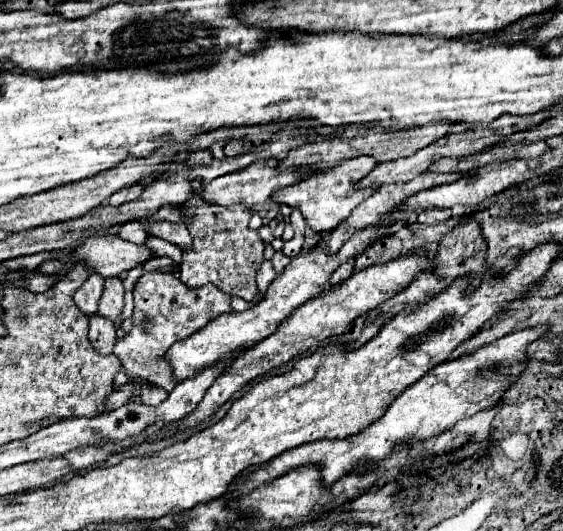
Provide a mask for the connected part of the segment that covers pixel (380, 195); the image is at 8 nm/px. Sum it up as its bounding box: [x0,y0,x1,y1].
[326,172,464,254]

